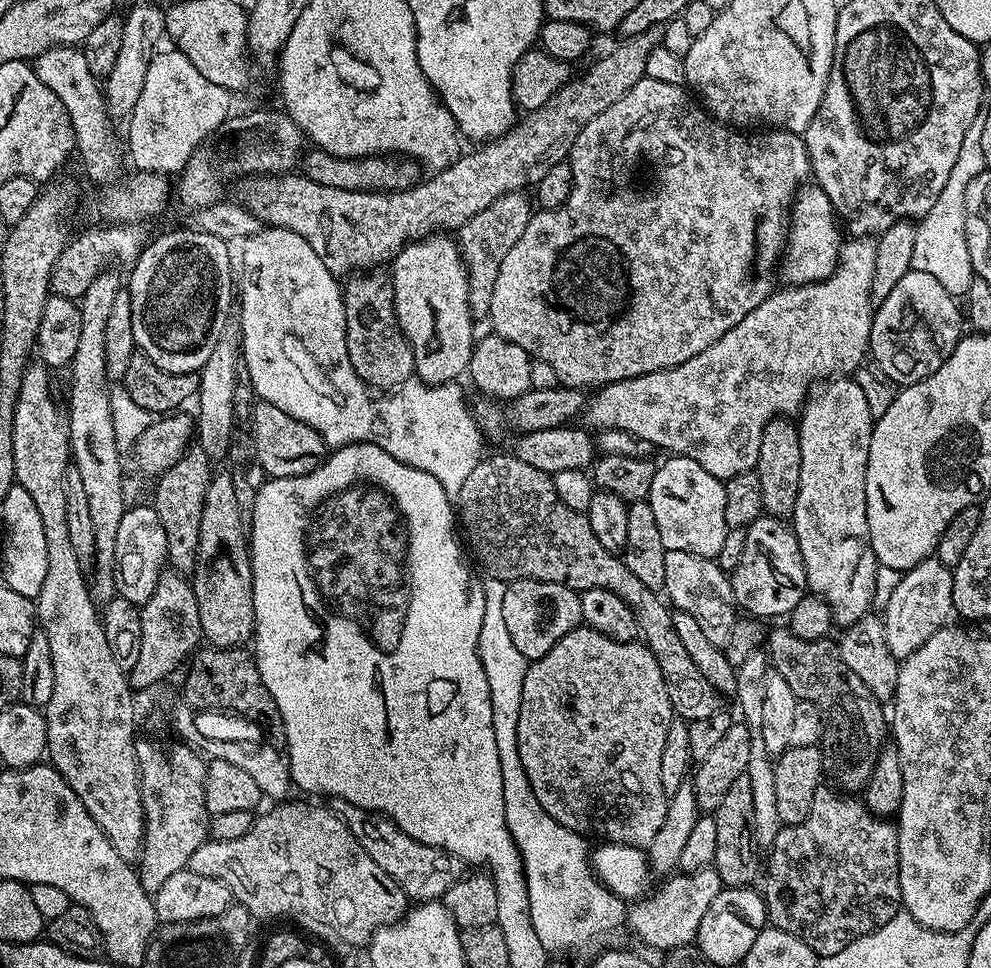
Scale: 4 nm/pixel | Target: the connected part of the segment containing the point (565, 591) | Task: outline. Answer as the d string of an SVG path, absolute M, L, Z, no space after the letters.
M514 580L508 584L506 598L502 598L502 619L514 646L529 660L542 658L558 638L566 638L570 630L581 627L580 593L554 582Z

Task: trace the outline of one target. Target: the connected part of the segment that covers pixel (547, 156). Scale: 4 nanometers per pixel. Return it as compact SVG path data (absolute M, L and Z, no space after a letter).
M658 27L621 39L621 44L613 52L606 53L581 80L578 78L565 84L562 90L558 90L546 103L538 106L538 110L521 115L511 131L504 136L481 143L477 152L465 151L450 166L446 166L441 172L431 173L427 177L429 180L421 179L411 188L399 192L359 192L322 186L308 181L301 174L248 174L241 179L244 181L240 184L239 203L251 210L265 225L289 228L294 234L306 238L314 254L322 258L322 266L326 266L326 270L330 270L334 277L344 278L349 273L391 265L396 255L413 240L422 240L445 230L459 230L467 220L474 218L474 214L478 214L478 210L486 210L486 206L502 198L502 194L531 189L553 166L565 163L571 157L578 134L586 130L587 124L598 118L598 114L602 114L606 106L614 106L614 102L618 102L618 98L622 98L622 94L626 94L630 86L645 79L646 57L650 50L661 47L663 38L663 27Z

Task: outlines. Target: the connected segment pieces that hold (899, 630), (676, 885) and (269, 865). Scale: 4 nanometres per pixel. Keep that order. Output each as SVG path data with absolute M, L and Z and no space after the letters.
M929 558L918 562L918 566L908 569L901 575L890 602L886 602L882 610L886 646L896 660L902 661L910 654L914 654L914 650L918 650L918 646L922 646L922 642L926 642L930 634L949 623L948 615L951 617L954 612L952 574L953 569L947 568L935 558Z
M715 867L672 874L665 880L668 881L656 893L653 891L635 901L626 912L626 928L642 943L661 950L686 946L699 937L702 917L706 914L710 902L718 898L722 887Z
M280 802L272 806L269 812L261 811L259 813L261 816L257 815L253 819L250 830L246 830L246 834L242 834L242 838L233 838L230 842L218 842L211 838L205 840L202 846L198 846L198 850L194 850L194 854L190 854L187 871L194 874L206 874L206 878L218 878L222 882L226 882L226 886L230 886L232 891L233 901L242 904L254 918L260 918L260 916L289 916L292 920L313 920L316 924L325 924L337 936L335 939L341 944L367 945L368 941L372 939L372 935L376 933L376 929L403 920L410 908L408 895L402 890L402 886L398 886L398 882L394 882L394 878L390 878L390 874L386 874L386 870L382 870L382 866L378 866L378 862L374 862L374 858L370 858L370 854L366 854L366 850L362 850L358 838L354 838L354 834L350 834L346 822L342 822L342 818L337 816L328 806L319 808L316 804L288 803Z

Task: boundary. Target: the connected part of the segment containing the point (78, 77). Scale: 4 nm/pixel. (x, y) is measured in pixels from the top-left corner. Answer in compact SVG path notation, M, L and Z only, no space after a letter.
M76 46L51 48L36 57L34 67L37 78L46 86L50 86L54 94L58 94L58 102L62 102L62 106L66 106L66 112L70 114L70 122L76 135L75 151L78 156L80 152L81 158L84 159L85 174L96 183L96 186L104 186L115 181L121 175L122 148L121 145L120 148L116 145L116 136L112 133L113 125L110 123L101 81L90 72L83 51Z

